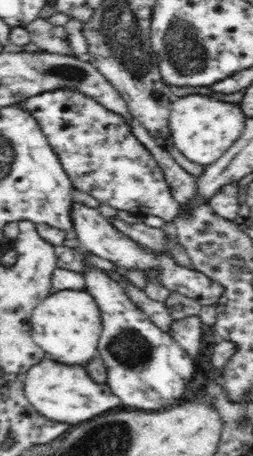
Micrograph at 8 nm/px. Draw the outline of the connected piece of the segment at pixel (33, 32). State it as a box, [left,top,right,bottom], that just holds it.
[24,18,76,57]

